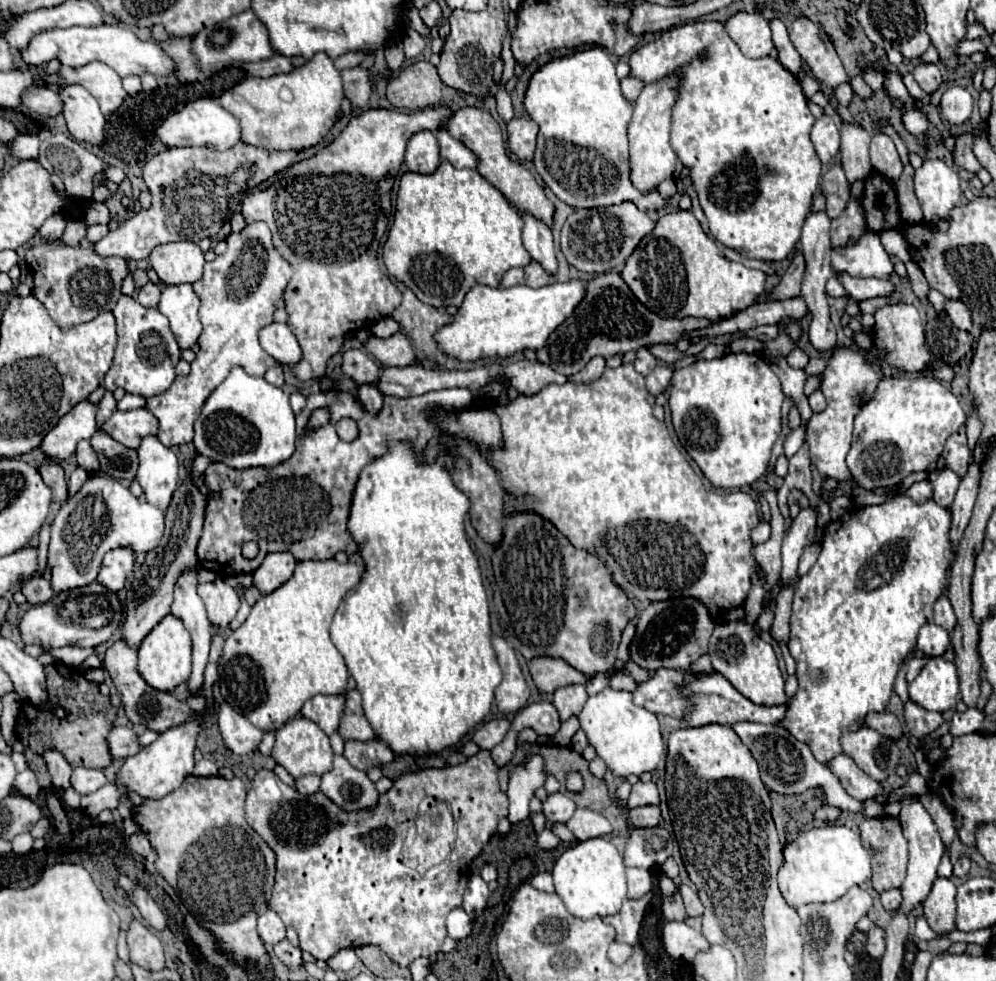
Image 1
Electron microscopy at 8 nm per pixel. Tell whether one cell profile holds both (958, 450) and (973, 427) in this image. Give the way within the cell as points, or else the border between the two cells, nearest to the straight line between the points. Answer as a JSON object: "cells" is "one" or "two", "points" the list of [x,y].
{"cells":"two","points":[[965,425],[965,431],[967,434],[967,445],[969,446],[971,452],[969,465]]}

